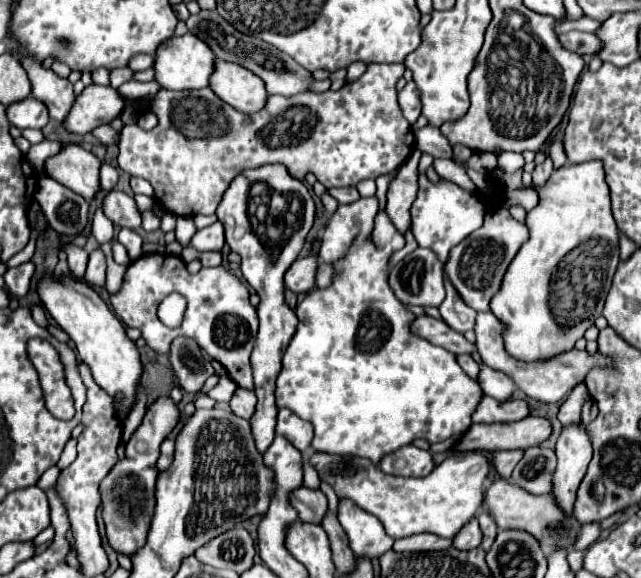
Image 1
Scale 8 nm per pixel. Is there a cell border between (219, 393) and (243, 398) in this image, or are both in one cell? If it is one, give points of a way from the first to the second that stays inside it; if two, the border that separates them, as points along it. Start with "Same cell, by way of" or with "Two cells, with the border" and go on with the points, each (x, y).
Two cells, with the border (227, 405), (229, 404), (230, 399), (232, 399), (234, 391), (238, 389), (238, 386)

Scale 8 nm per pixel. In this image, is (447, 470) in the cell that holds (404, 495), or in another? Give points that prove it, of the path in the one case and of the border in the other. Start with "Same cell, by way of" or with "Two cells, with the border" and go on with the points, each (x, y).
Same cell, by way of (410, 495)

